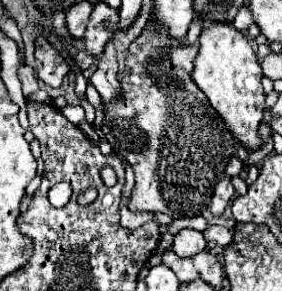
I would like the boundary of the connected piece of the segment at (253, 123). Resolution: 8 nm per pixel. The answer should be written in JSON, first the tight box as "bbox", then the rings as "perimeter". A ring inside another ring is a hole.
{"bbox":[191,23,265,149],"perimeter":[[[213,23],[205,27],[199,37],[201,49],[195,59],[195,69],[191,73],[197,87],[207,95],[211,107],[225,121],[225,127],[245,149],[259,149],[263,145],[259,135],[259,123],[265,111],[265,93],[261,87],[261,65],[253,53],[247,37],[237,31],[231,23]]]}

